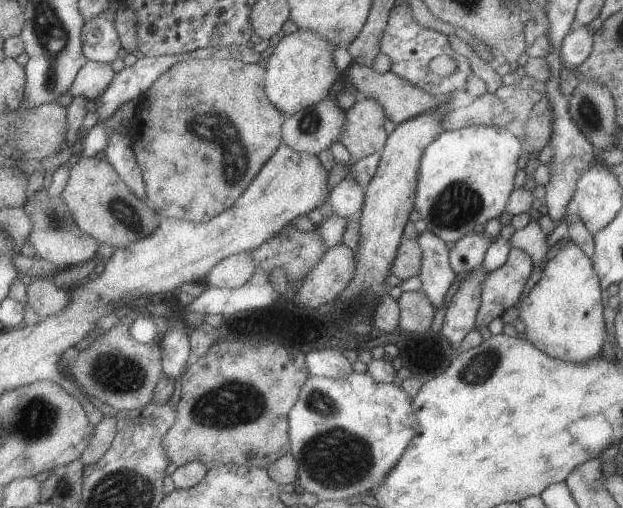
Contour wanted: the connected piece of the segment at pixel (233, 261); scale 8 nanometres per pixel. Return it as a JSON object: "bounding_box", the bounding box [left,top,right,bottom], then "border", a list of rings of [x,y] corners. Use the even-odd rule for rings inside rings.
{"bounding_box":[203,253,256,289],"border":[[[249,253],[230,255],[218,261],[204,277],[203,283],[208,287],[235,289],[241,287],[256,270]]]}

